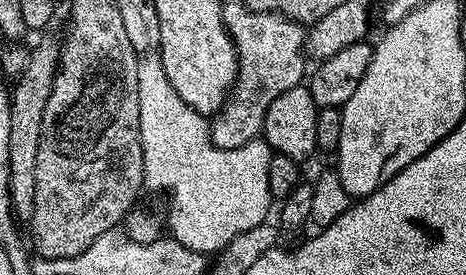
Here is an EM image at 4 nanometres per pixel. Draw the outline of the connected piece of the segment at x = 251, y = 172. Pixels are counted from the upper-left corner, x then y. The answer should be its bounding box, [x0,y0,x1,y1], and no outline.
[137,55,275,255]

